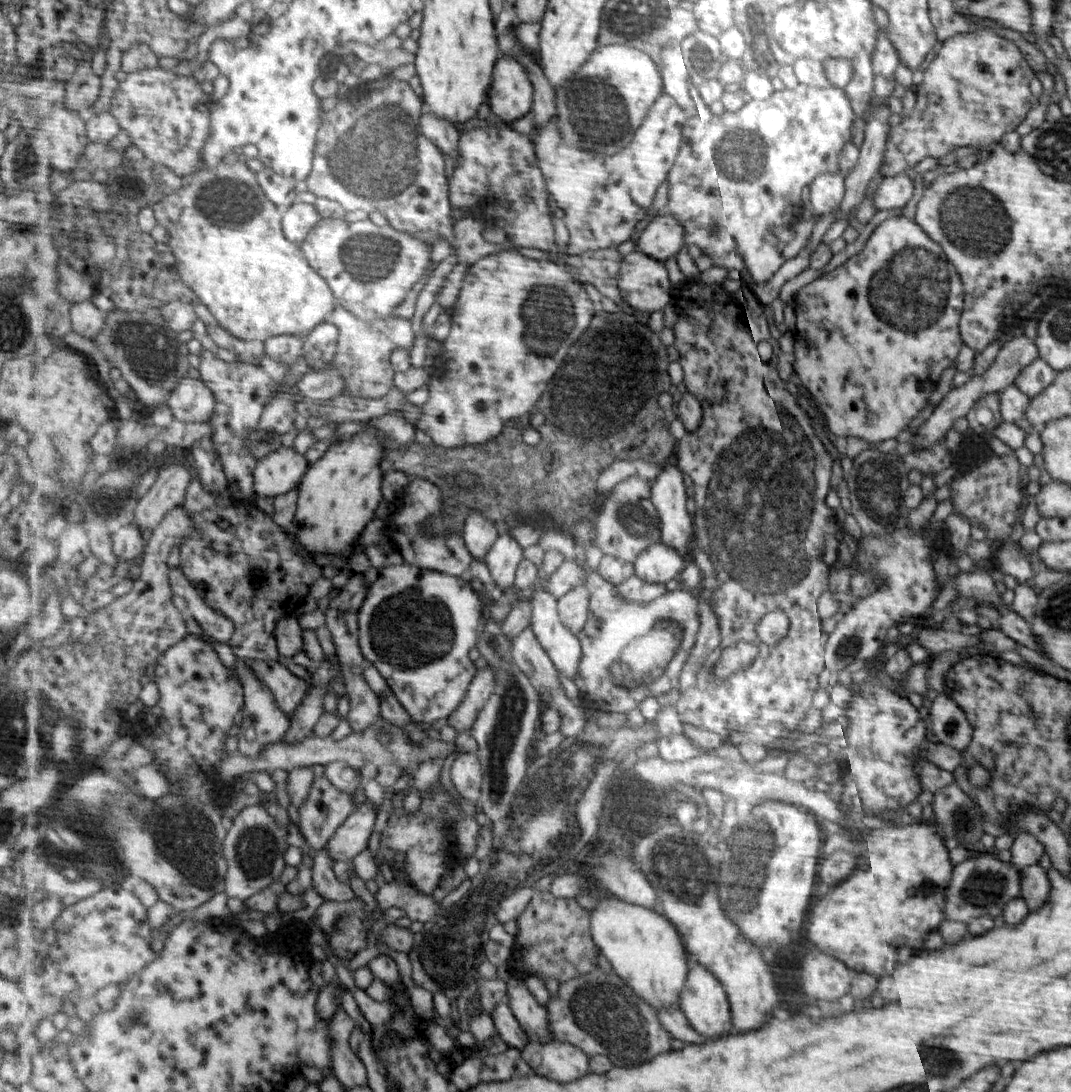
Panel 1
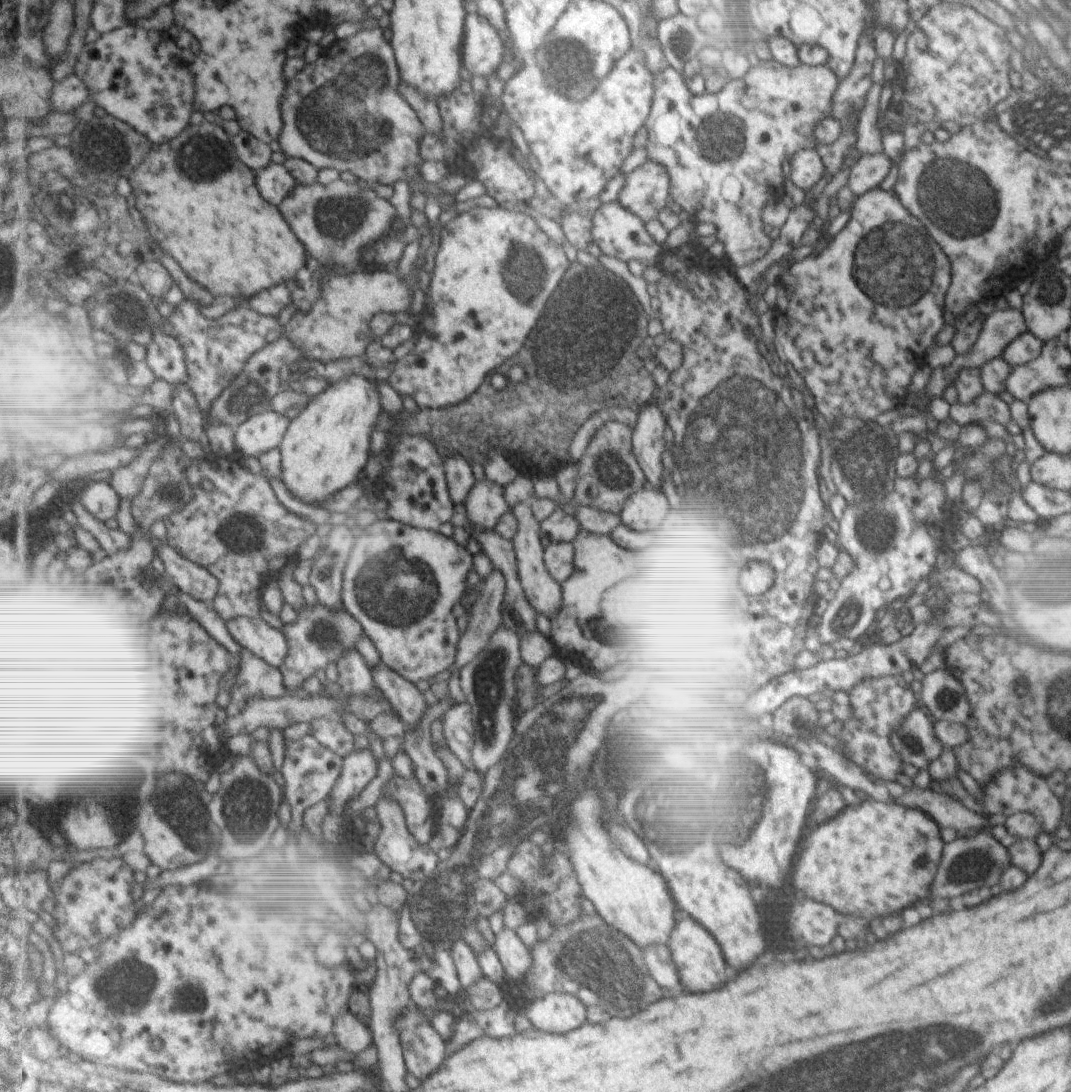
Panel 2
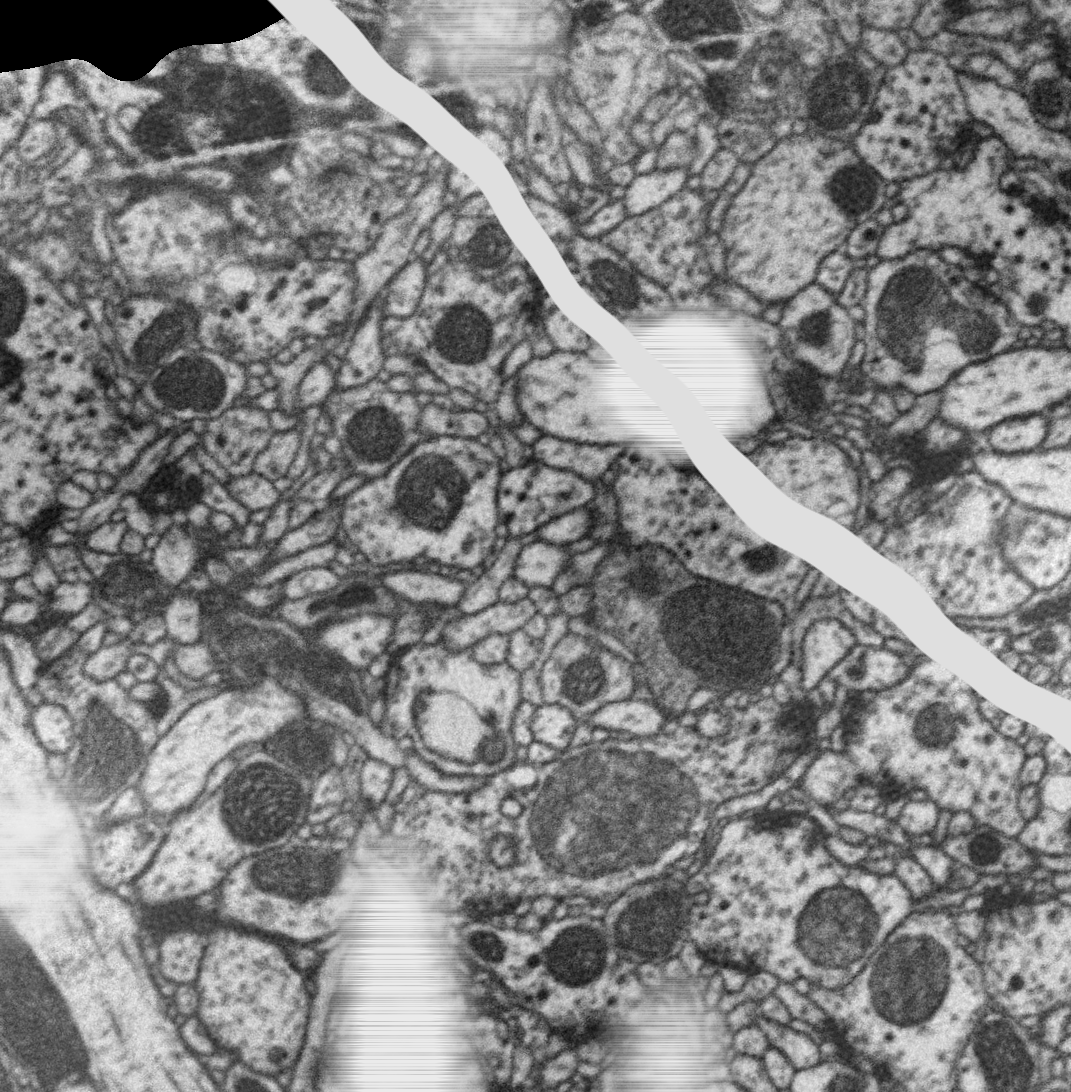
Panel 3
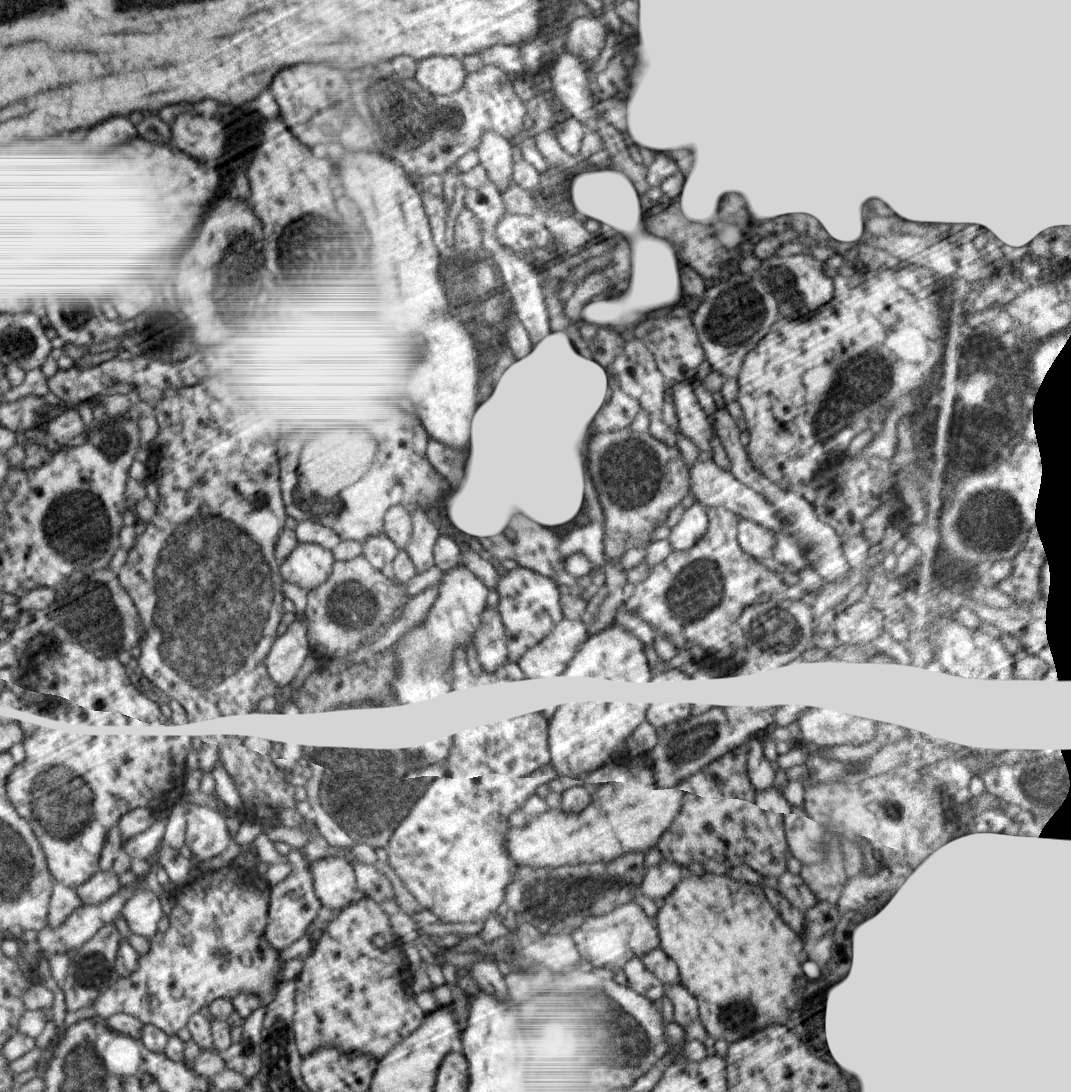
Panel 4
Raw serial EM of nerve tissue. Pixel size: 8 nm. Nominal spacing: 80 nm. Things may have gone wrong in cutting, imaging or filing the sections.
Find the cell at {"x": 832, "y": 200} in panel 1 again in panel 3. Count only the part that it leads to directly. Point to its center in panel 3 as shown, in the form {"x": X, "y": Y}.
{"x": 920, "y": 816}

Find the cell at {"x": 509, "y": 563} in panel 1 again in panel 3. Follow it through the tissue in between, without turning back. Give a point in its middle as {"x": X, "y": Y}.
{"x": 538, "y": 566}

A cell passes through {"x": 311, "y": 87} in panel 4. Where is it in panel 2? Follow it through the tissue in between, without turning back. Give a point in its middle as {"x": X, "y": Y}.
{"x": 702, "y": 965}

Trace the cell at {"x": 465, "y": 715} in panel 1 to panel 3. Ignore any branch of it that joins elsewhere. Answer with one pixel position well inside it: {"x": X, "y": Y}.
{"x": 418, "y": 588}

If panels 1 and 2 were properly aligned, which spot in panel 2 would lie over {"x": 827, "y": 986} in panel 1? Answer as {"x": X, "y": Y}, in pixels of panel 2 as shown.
{"x": 823, "y": 934}

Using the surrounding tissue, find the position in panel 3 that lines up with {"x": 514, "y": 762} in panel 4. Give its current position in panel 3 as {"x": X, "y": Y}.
{"x": 657, "y": 469}

